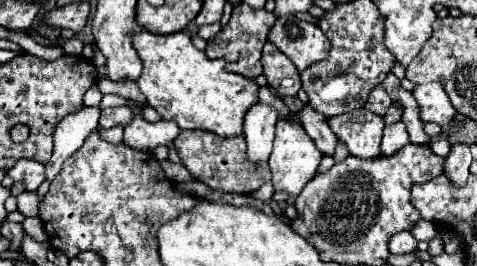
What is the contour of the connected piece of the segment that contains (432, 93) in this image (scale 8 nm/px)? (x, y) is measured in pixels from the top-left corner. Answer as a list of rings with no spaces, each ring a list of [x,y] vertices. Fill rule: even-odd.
[[[419,84],[415,86],[413,96],[421,108],[423,122],[435,122],[439,126],[449,126],[453,122],[457,112],[449,104],[449,98],[439,84]]]

